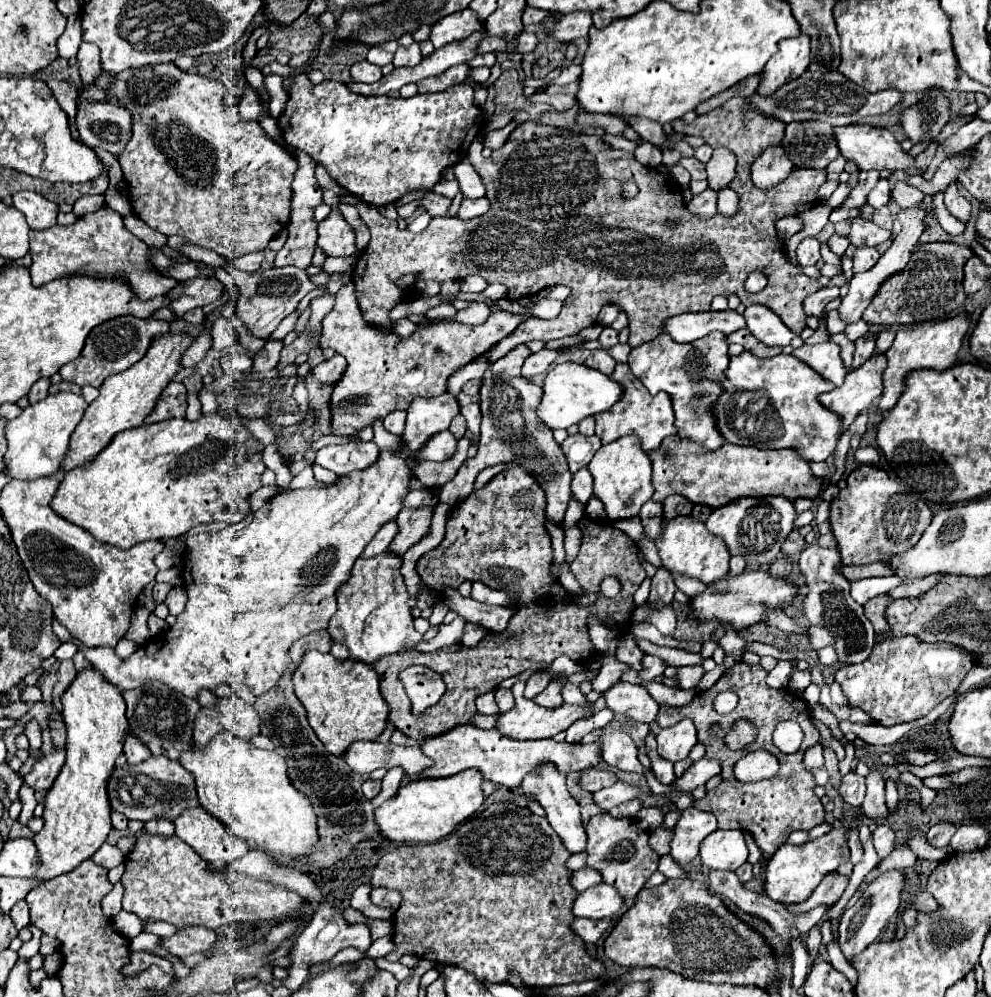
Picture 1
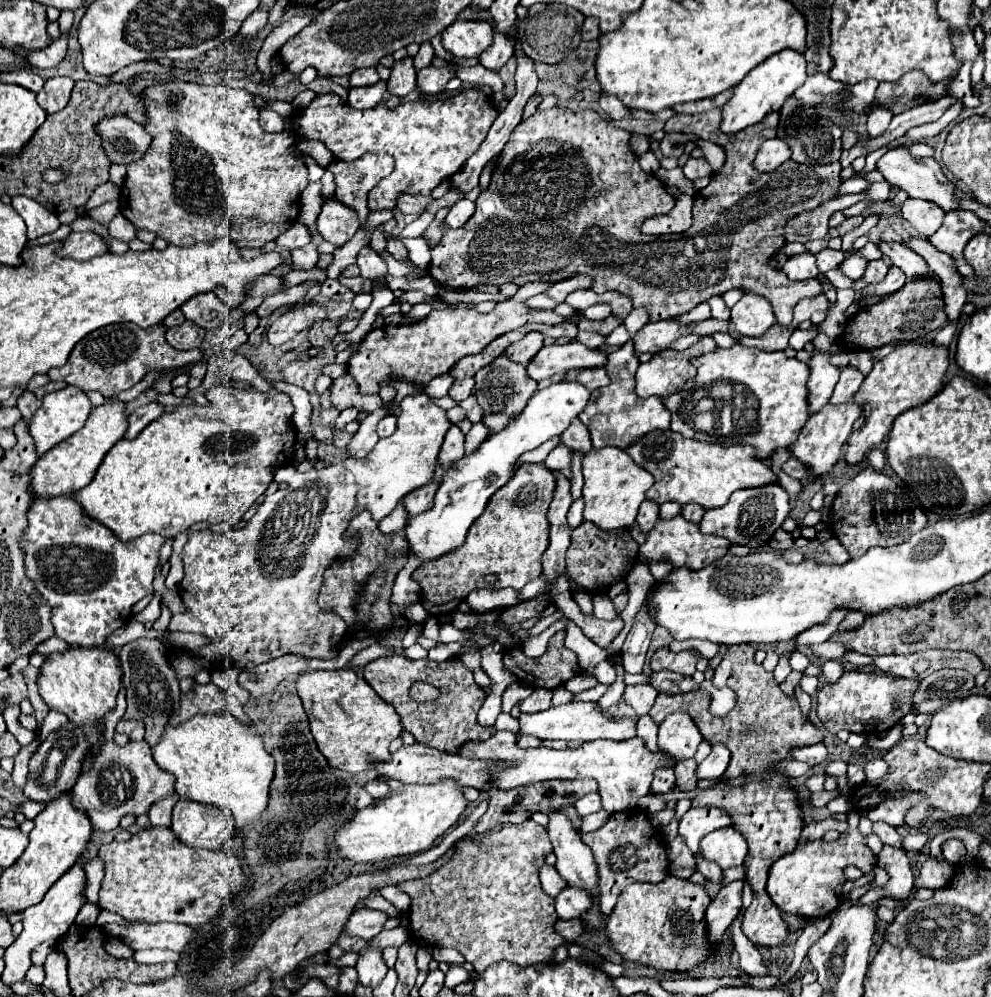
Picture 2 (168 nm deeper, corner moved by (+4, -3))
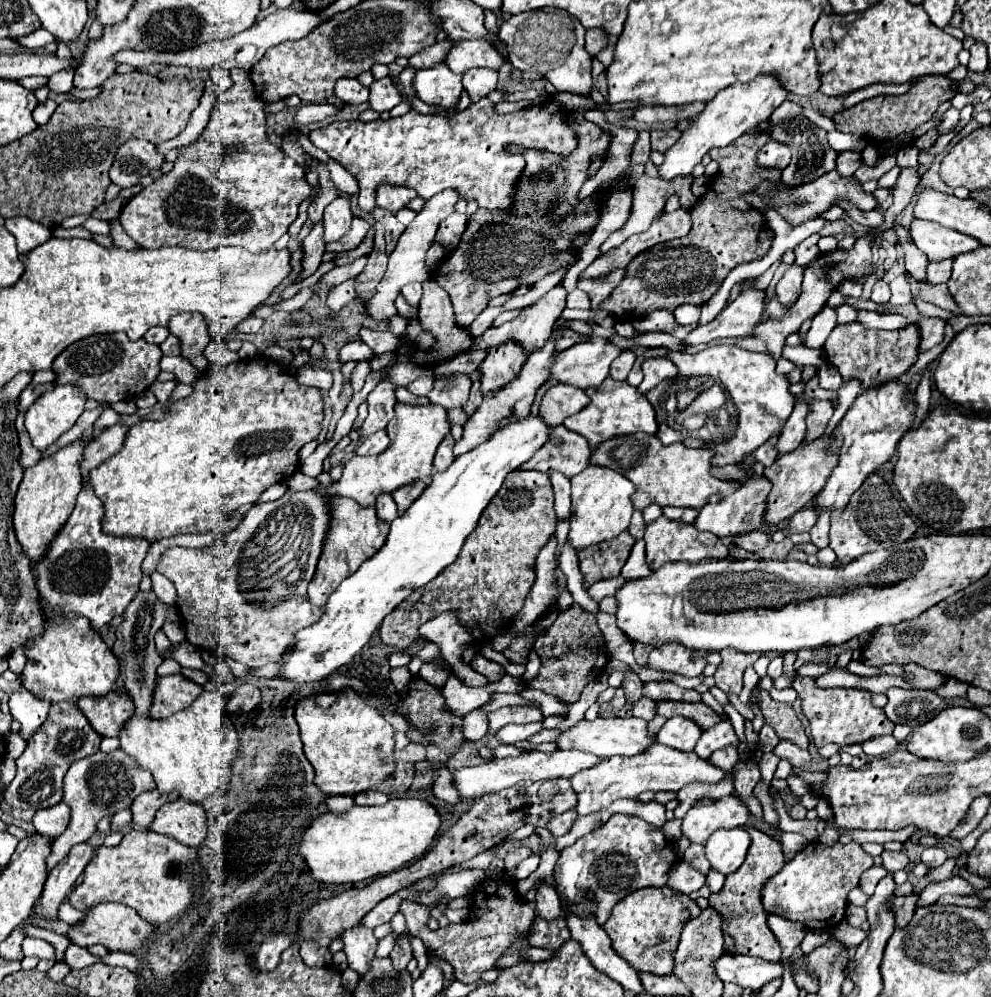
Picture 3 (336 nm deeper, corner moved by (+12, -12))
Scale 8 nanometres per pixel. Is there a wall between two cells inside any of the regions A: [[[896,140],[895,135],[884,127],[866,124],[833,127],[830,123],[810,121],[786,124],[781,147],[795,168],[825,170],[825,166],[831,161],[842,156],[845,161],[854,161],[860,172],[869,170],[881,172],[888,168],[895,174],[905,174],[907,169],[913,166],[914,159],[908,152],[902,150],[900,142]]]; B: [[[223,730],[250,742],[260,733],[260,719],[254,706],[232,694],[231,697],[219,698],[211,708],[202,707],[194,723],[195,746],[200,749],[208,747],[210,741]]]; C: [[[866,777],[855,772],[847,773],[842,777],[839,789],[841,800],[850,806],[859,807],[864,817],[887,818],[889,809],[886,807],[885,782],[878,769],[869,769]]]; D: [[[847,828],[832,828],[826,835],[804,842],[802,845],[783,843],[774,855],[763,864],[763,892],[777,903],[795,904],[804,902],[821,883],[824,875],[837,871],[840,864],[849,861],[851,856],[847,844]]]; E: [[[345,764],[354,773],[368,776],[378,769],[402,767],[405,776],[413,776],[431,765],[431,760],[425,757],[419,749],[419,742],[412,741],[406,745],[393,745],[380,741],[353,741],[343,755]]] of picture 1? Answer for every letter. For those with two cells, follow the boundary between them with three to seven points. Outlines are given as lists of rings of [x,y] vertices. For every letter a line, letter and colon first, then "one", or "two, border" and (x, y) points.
A: two, border (833, 127), (833, 139), (839, 155)
B: one
C: two, border (865, 777), (864, 784), (866, 789), (860, 807)
D: one
E: one

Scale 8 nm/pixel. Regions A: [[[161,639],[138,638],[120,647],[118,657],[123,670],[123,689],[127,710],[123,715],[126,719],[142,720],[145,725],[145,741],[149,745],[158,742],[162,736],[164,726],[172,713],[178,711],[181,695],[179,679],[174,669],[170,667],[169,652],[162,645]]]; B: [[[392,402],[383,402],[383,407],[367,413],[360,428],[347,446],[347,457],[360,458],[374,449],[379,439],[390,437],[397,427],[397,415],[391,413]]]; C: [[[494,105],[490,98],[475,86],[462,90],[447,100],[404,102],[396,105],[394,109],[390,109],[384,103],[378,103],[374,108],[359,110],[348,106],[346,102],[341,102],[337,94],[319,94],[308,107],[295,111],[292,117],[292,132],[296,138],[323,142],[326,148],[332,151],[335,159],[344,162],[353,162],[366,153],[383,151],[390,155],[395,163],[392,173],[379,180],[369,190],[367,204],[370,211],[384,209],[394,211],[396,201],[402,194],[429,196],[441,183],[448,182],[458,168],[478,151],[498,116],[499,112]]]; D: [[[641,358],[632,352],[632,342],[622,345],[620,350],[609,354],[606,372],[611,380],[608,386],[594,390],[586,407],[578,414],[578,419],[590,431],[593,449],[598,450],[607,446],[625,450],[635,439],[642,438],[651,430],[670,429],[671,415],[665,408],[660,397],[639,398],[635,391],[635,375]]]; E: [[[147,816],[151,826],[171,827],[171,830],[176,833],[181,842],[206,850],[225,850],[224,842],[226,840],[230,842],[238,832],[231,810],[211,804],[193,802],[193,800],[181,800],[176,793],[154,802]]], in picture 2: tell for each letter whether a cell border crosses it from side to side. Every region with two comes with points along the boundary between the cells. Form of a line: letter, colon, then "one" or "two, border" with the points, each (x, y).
A: one
B: two, border (390, 413), (376, 425), (376, 433), (379, 438)
C: one
D: one
E: two, border (179, 799), (171, 807), (171, 826)

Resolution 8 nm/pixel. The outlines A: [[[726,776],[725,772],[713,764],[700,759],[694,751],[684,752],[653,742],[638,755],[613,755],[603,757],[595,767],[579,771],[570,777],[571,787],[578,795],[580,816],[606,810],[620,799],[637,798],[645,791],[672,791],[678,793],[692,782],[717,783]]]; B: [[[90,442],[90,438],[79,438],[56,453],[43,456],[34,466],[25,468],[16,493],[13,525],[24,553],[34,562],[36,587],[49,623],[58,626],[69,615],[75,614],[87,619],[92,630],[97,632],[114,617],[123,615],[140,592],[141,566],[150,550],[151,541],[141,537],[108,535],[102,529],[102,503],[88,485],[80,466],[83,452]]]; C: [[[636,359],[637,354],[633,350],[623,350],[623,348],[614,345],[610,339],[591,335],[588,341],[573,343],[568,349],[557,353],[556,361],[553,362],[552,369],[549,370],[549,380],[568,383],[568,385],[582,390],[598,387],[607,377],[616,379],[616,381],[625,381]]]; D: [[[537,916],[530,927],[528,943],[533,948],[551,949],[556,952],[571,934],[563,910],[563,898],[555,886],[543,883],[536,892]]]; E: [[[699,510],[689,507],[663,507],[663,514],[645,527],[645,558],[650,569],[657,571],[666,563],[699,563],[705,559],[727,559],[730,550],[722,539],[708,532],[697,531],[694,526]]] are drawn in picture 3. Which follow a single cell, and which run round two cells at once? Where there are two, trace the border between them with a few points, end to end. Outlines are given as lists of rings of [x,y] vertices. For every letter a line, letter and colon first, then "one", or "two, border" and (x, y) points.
A: one
B: two, border (85, 479), (81, 483), (82, 487), (67, 519), (47, 544), (41, 557), (34, 563)
C: two, border (622, 349), (621, 353), (609, 366), (609, 376)
D: two, border (563, 915), (553, 919), (537, 916)
E: two, border (662, 514), (672, 520), (682, 520), (692, 524)

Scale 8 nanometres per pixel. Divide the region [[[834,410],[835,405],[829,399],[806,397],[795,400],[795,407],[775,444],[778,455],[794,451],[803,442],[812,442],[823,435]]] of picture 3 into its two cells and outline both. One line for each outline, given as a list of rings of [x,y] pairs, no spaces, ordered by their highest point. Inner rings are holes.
[[[809,397],[795,400],[795,407],[791,411],[790,418],[786,420],[782,433],[775,444],[778,455],[794,451],[803,443],[807,430],[806,417],[808,410],[810,410],[811,400]]]
[[[811,400],[810,410],[808,410],[808,416],[806,417],[807,430],[803,442],[812,442],[813,439],[823,435],[834,410],[835,405],[832,400]]]

